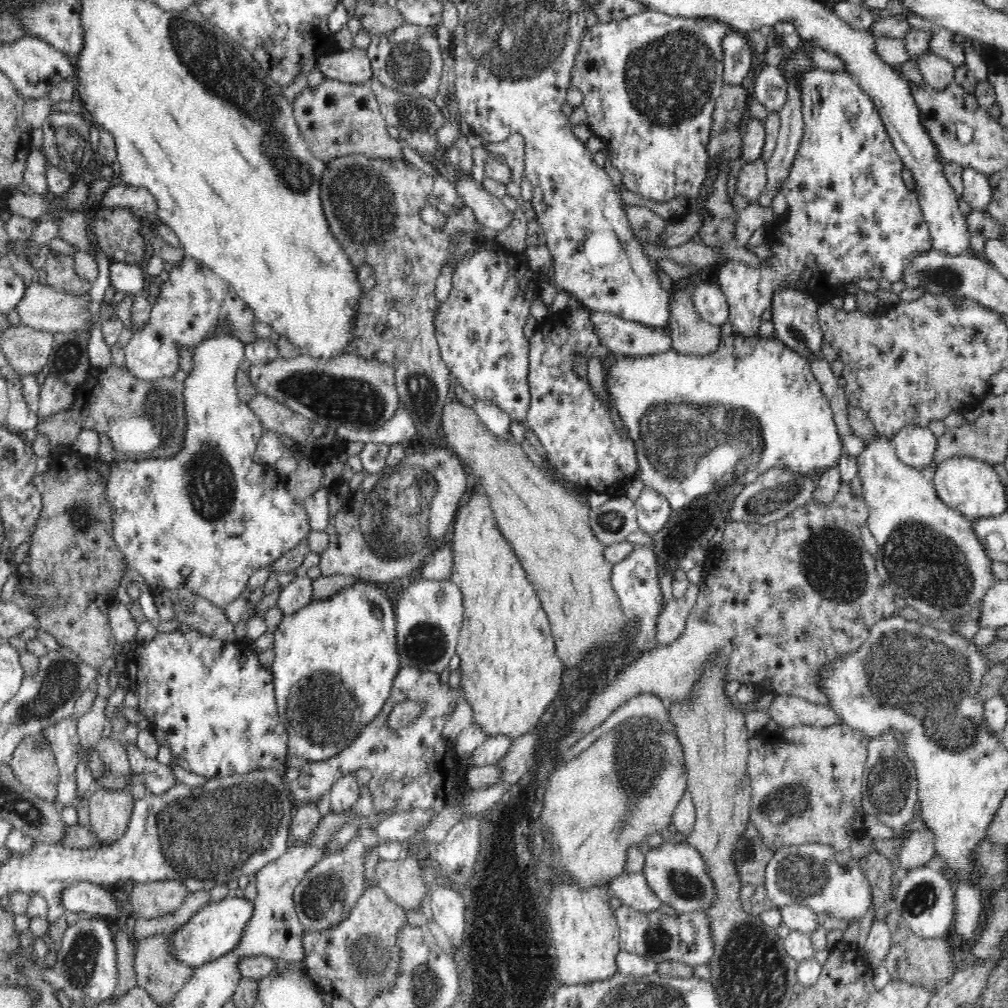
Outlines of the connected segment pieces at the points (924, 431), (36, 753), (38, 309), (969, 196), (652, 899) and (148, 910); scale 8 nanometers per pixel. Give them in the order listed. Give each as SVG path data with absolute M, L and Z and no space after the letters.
M904 426L891 440L902 463L920 471L932 468L938 439L928 427Z
M44 733L28 735L15 747L9 763L16 778L35 797L48 802L57 797L59 768Z
M33 284L23 291L22 298L16 304L21 324L31 329L54 333L89 332L92 329L90 320L90 295L72 295L46 284Z
M964 168L961 178L963 180L962 201L965 201L972 210L986 211L992 201L992 185L988 175L973 168Z
M624 873L621 877L614 878L609 886L621 905L626 905L642 913L660 910L660 898L648 887L643 873Z
M176 880L136 883L131 891L132 914L144 919L160 919L174 913L190 898L184 883Z

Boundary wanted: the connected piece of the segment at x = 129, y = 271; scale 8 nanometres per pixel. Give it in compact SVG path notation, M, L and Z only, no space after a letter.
M111 262L109 266L110 284L116 290L135 295L145 294L148 275L141 265L127 262Z

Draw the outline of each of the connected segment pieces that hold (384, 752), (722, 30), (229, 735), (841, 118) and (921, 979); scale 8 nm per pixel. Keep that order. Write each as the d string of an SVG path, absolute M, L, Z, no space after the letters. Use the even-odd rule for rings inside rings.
M401 665L398 669L394 683L391 684L390 694L382 706L382 710L378 712L378 716L367 724L358 738L342 750L334 757L330 757L328 761L307 761L299 768L300 775L298 778L289 783L289 791L297 805L306 802L316 803L317 801L330 792L330 788L334 786L334 782L350 772L357 770L370 770L371 779L369 780L369 790L373 800L373 812L393 812L402 813L412 808L431 809L431 821L434 816L440 814L446 806L454 804L454 796L463 794L468 789L464 786L464 774L469 766L460 766L456 761L456 753L454 753L454 741L447 740L442 735L444 724L448 722L450 713L456 708L456 704L462 700L462 691L459 687L452 689L448 684L442 685L440 682L440 673L422 672L412 667ZM404 700L415 700L423 704L423 711L410 724L406 724L401 729L395 729L386 725L388 714L392 712L392 708Z
M642 10L636 14L627 15L626 18L611 19L610 22L598 22L594 26L586 28L571 73L571 84L583 94L582 105L588 113L586 124L589 125L595 136L607 144L608 158L618 172L622 173L622 182L630 192L656 202L669 202L678 197L689 198L698 195L707 176L708 146L713 126L713 112L718 97L721 96L722 89L726 84L723 79L723 50L719 40L731 31L732 28L727 28L726 24L719 24L718 21L673 17L651 10Z
M176 629L173 632L156 633L150 641L140 641L139 647L136 649L136 654L130 656L129 659L129 690L138 695L138 709L150 722L151 729L160 728L162 732L166 732L167 742L169 742L172 756L178 765L182 766L187 771L195 772L196 774L211 780L213 778L222 777L232 778L235 775L248 774L262 769L275 769L276 771L282 772L285 768L284 763L286 755L288 754L288 735L286 734L286 727L282 724L277 711L276 695L274 686L272 686L273 675L262 666L254 651L250 648L246 650L236 648L236 650L234 650L234 645L234 642L214 639L204 633L199 633L198 631L191 630L184 633Z
M808 68L808 70L802 70L800 74L797 74L793 82L795 82L797 92L799 92L799 102L802 105L805 127L803 128L804 134L800 146L790 165L788 178L783 182L781 188L781 192L788 203L788 210L779 222L766 226L764 244L766 258L762 260L759 268L750 266L738 266L736 268L736 262L729 260L721 264L712 274L716 284L721 287L723 293L727 296L729 306L727 321L731 324L733 333L736 335L758 335L758 328L764 321L760 316L766 310L770 310L774 292L779 292L780 288L795 289L811 294L814 298L829 302L833 297L843 293L843 287L846 284L854 283L857 280L862 280L862 278L886 278L890 283L898 282L903 270L915 255L933 248L927 222L924 220L922 209L919 207L918 196L914 191L908 189L902 179L902 161L899 160L898 153L895 152L894 145L891 144L890 137L887 136L886 129L883 128L882 117L879 116L878 109L872 104L870 97L862 92L858 83L854 82L854 79L846 72L838 73L818 68Z
M898 910L889 912L886 924L891 932L891 948L884 960L884 966L887 968L892 979L901 977L913 983L922 983L922 985L936 985L936 992L941 986L944 986L952 976L954 976L954 967L952 967L952 956L948 956L948 938L930 938L918 937L914 934L904 921L904 917Z

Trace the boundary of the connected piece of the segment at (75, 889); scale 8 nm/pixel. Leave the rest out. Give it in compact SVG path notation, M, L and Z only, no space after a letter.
M78 882L65 890L62 905L70 913L87 913L90 916L103 918L116 916L127 918L130 914L120 908L118 898L114 895L115 888L98 885L92 882Z

